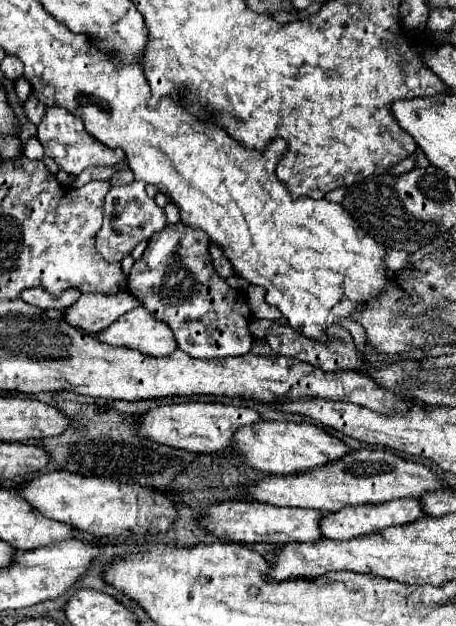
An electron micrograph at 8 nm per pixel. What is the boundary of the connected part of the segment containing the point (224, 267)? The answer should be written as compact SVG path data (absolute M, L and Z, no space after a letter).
M210 247L210 255L212 255L212 261L214 261L214 267L216 271L226 279L230 277L234 271L232 271L232 265L228 263L228 257L222 255L224 251L220 251L220 247Z

